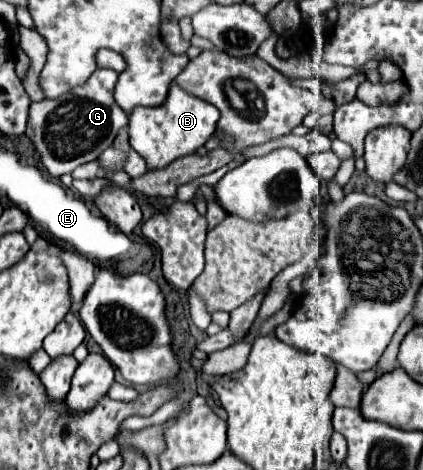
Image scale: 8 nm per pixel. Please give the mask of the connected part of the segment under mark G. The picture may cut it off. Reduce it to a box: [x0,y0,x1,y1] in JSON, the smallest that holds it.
[27,68,127,178]

